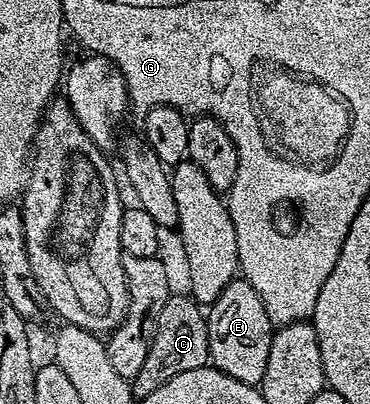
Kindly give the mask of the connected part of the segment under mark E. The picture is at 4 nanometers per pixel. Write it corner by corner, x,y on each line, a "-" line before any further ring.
240,276
223,288
223,292
208,307
209,359
213,369
231,376
248,386
260,387
263,372
267,372
267,356
275,329
272,320
259,300
259,292

